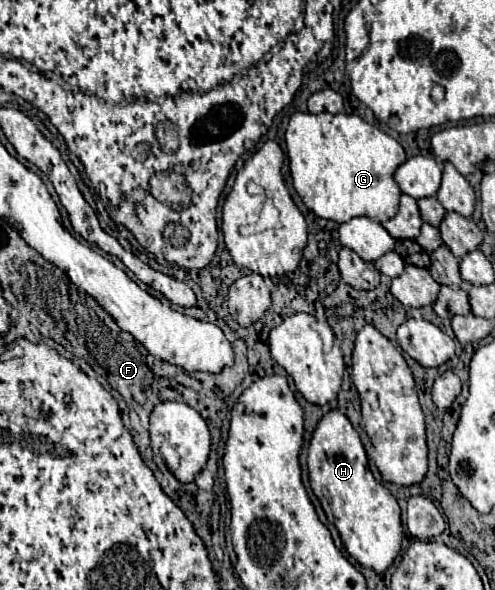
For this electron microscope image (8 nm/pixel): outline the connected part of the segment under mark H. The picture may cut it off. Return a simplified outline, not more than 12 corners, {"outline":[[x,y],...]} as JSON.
{"outline":[[332,408],[308,446],[310,488],[348,554],[382,574],[398,556],[396,498]]}

